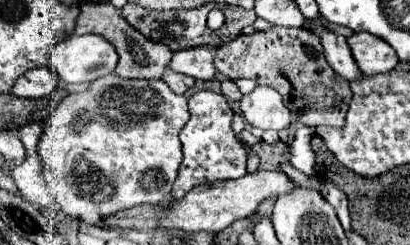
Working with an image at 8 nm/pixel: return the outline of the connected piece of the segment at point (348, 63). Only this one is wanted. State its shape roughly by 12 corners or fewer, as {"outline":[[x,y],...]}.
{"outline":[[319,19],[313,31],[325,59],[347,81],[363,75],[351,57],[345,37]]}

